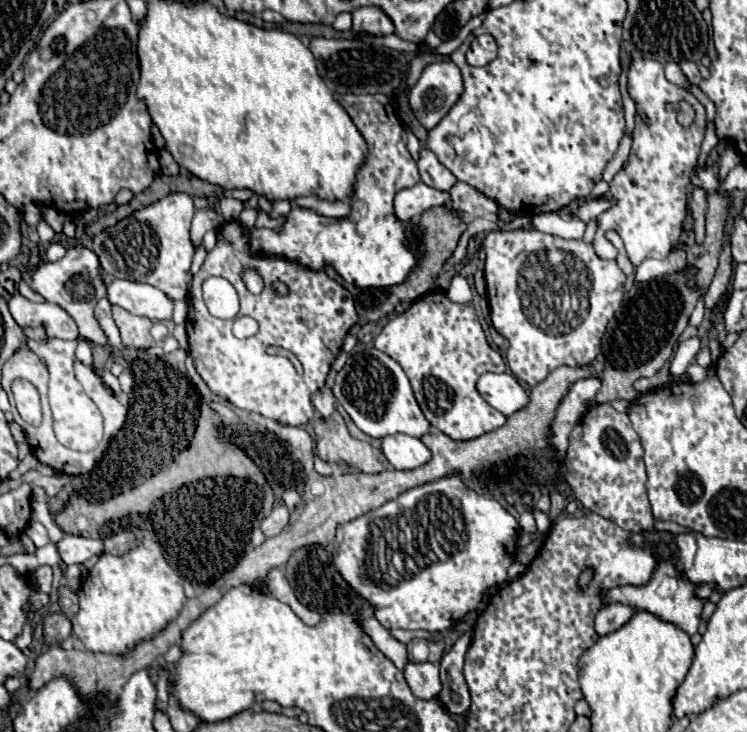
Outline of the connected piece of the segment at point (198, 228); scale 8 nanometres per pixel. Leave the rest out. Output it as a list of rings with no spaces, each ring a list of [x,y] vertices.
[[[200,208],[200,210],[196,210],[194,220],[192,220],[192,230],[190,230],[194,246],[200,244],[200,240],[206,234],[206,230],[214,230],[220,224],[224,224],[224,216],[220,212],[216,212],[212,208]]]

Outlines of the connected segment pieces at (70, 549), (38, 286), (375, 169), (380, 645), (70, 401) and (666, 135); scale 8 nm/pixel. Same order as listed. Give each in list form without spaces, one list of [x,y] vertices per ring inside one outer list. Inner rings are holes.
[[[66,534],[58,544],[56,544],[60,558],[64,560],[66,566],[70,564],[84,564],[92,556],[100,556],[104,552],[102,540],[94,538],[84,538],[84,536],[74,536]]]
[[[76,246],[76,248],[70,248],[66,252],[66,256],[58,262],[38,264],[38,268],[34,268],[30,272],[30,288],[36,294],[40,294],[44,300],[64,308],[76,320],[76,324],[80,328],[80,336],[92,340],[98,346],[108,346],[108,336],[104,334],[98,320],[94,318],[94,306],[96,306],[98,298],[106,296],[106,286],[98,280],[100,274],[102,274],[102,270],[100,270],[98,256],[88,248]]]
[[[334,94],[336,102],[348,112],[352,118],[354,126],[362,134],[368,146],[368,156],[366,162],[360,166],[354,182],[354,192],[352,192],[352,206],[350,214],[346,218],[328,218],[322,216],[310,208],[298,208],[294,206],[290,214],[286,216],[286,224],[280,234],[268,230],[268,228],[250,228],[250,246],[260,252],[276,254],[276,256],[286,256],[288,260],[296,260],[312,270],[322,270],[324,262],[334,266],[336,272],[346,280],[356,284],[358,288],[388,288],[388,286],[398,286],[402,284],[410,272],[418,266],[420,260],[420,228],[418,224],[406,224],[402,220],[396,220],[392,212],[392,192],[400,192],[404,188],[412,188],[418,182],[418,168],[414,158],[410,156],[406,148],[406,134],[402,128],[402,122],[398,120],[398,114],[392,106],[392,100],[386,98],[384,94]]]
[[[368,618],[362,624],[364,632],[372,638],[372,642],[376,644],[376,648],[388,656],[392,660],[392,664],[396,664],[396,668],[404,670],[404,664],[408,664],[408,652],[406,646],[402,642],[398,642],[396,638],[390,636],[390,632],[376,620],[376,618]]]
[[[48,338],[46,342],[38,342],[38,340],[26,340],[26,348],[30,348],[34,354],[38,354],[42,358],[42,362],[48,366],[50,370],[50,390],[48,390],[48,400],[50,400],[50,408],[52,408],[52,418],[54,418],[54,434],[58,438],[60,444],[72,448],[72,450],[94,450],[100,440],[102,440],[102,414],[98,410],[96,404],[92,404],[92,400],[86,396],[86,392],[80,388],[80,382],[76,380],[74,372],[72,372],[72,364],[76,360],[74,352],[76,352],[76,344],[80,342],[80,338],[76,340],[58,340],[58,338]]]
[[[634,60],[630,66],[630,74],[628,74],[628,90],[630,96],[634,98],[642,98],[640,110],[650,118],[650,126],[646,126],[642,122],[642,118],[636,116],[636,128],[634,128],[634,142],[632,142],[632,152],[628,158],[628,166],[622,168],[614,180],[610,182],[610,190],[604,194],[604,198],[616,198],[618,204],[612,206],[610,210],[602,212],[598,216],[598,232],[594,236],[594,240],[606,240],[606,232],[614,230],[620,234],[624,248],[628,252],[628,258],[634,266],[638,266],[642,260],[646,258],[658,258],[664,260],[670,250],[672,244],[678,240],[680,230],[682,230],[682,220],[686,218],[686,186],[690,184],[690,176],[696,170],[698,164],[698,156],[700,156],[700,144],[704,140],[704,132],[706,132],[706,116],[704,116],[704,106],[684,88],[672,84],[666,80],[664,76],[664,68],[660,62],[656,60]],[[686,100],[688,104],[692,104],[696,118],[694,122],[684,128],[678,124],[676,114],[678,114],[678,102]]]

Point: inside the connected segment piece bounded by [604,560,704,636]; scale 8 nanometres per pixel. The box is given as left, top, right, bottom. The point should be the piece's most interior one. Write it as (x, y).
(666, 595)

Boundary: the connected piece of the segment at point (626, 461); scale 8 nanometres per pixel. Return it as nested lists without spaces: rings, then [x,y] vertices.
[[[594,404],[580,420],[574,432],[570,432],[570,448],[564,458],[566,464],[566,482],[570,484],[574,496],[582,502],[584,508],[600,514],[606,520],[612,520],[624,530],[644,532],[654,528],[654,516],[650,510],[646,494],[646,466],[644,466],[644,448],[640,436],[630,424],[630,418],[622,412],[616,412],[610,404]]]

